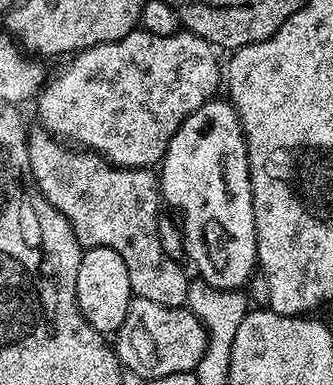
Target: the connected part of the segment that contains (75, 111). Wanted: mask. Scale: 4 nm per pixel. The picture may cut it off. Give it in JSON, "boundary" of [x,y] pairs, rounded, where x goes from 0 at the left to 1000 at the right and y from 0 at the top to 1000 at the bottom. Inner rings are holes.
{"boundary":[[[432,75],[390,81],[372,101],[357,101],[345,112],[306,112],[288,122],[258,122],[255,130],[234,135],[210,156],[213,177],[192,190],[180,205],[165,205],[138,218],[111,252],[117,268],[117,304],[180,364],[204,374],[234,374],[240,384],[264,392],[282,392],[288,403],[306,403],[324,423],[348,434],[438,434],[462,436],[486,426],[489,403],[502,395],[508,366],[532,345],[538,330],[565,309],[604,270],[625,265],[649,244],[646,236],[664,226],[664,153],[658,164],[661,135],[637,122],[628,106],[583,91],[577,81],[541,75],[514,94],[465,94],[459,86]]]}

